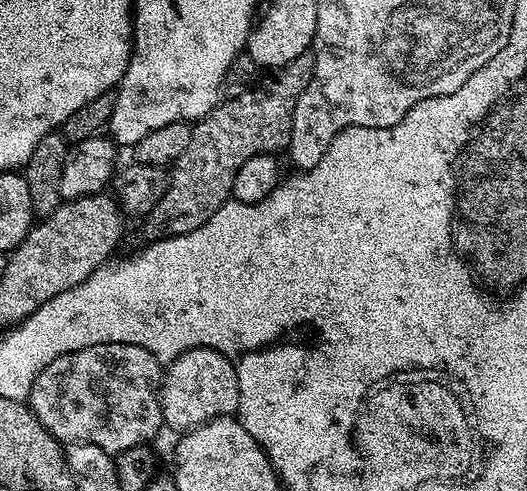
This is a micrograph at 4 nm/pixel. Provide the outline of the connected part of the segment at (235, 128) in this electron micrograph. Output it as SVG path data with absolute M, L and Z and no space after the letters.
M312 52L291 59L289 65L272 70L262 76L251 91L222 100L206 117L192 126L191 143L187 151L174 161L168 174L169 186L159 203L149 212L147 224L157 235L172 235L195 231L225 201L230 200L235 171L255 155L280 154L289 144L291 119L295 115L295 103L313 77Z

